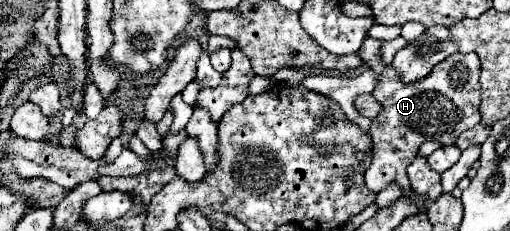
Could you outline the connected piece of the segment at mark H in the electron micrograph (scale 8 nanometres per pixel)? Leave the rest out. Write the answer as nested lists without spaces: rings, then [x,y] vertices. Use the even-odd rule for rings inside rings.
[[[366,36],[358,50],[364,64],[374,68],[378,74],[378,84],[372,96],[384,106],[370,126],[374,160],[364,174],[364,180],[372,192],[384,190],[394,180],[408,190],[410,182],[406,168],[412,164],[424,142],[438,140],[440,144],[454,144],[464,130],[480,122],[480,58],[476,54],[452,54],[436,64],[426,78],[404,84],[400,80],[400,72],[394,72],[392,66],[384,66],[380,60],[380,44],[380,40]]]

